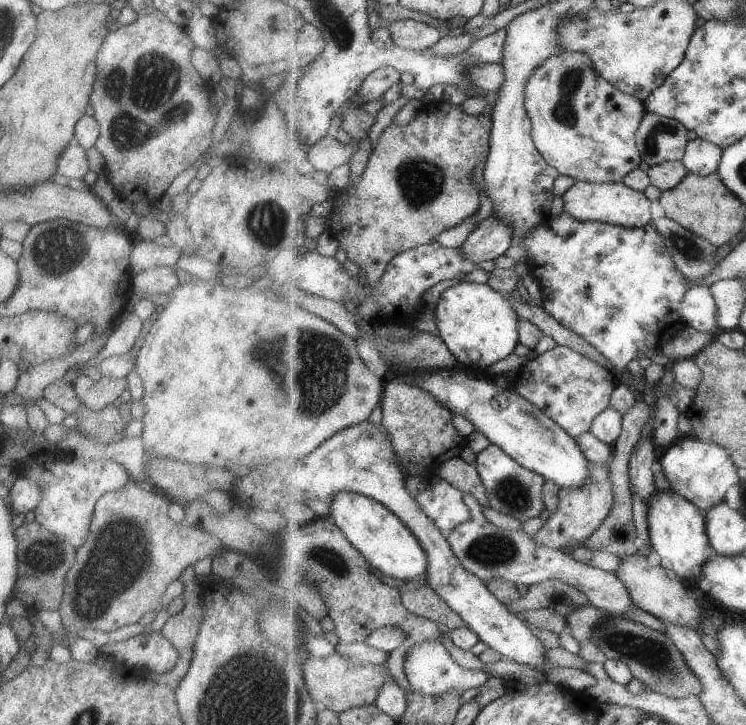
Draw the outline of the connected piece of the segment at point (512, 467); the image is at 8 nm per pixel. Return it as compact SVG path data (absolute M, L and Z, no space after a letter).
M490 443L479 452L476 455L475 466L483 479L490 506L497 512L510 516L516 525L537 518L541 510L546 509L546 502L543 500L543 489L547 484L546 477L523 466L503 448L499 448L499 445Z

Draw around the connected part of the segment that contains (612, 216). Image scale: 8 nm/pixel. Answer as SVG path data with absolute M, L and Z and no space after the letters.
M576 181L562 196L563 210L575 216L577 220L597 220L607 224L617 224L625 228L641 228L651 223L651 200L641 190L629 188L623 182L587 182Z

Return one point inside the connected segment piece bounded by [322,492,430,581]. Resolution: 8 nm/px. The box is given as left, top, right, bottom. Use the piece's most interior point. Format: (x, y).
(390, 545)

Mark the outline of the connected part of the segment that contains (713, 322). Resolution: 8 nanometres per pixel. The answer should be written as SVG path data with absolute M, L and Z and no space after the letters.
M707 285L690 287L683 298L680 314L687 326L701 332L718 334L721 331L717 324L717 316L719 316L717 302L711 288Z

